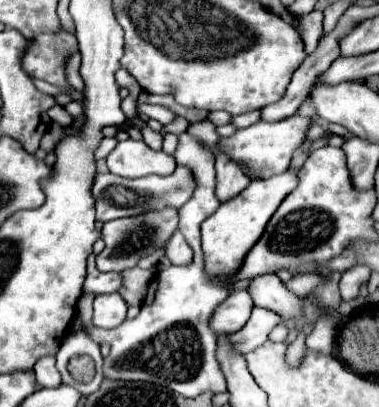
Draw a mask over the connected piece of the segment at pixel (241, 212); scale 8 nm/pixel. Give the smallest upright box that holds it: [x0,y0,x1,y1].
[202,169,298,277]

